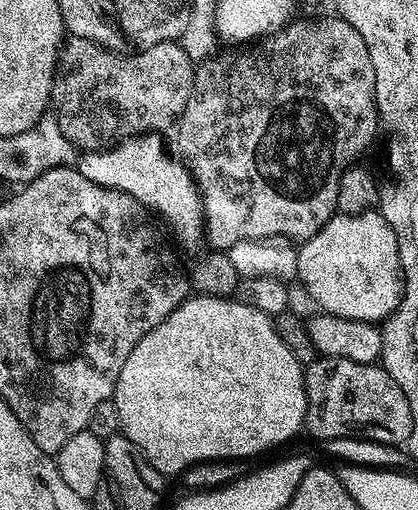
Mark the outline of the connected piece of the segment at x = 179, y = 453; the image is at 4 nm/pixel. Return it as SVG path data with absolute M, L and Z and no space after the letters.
M198 294L188 295L187 299L161 322L161 326L153 326L137 346L133 346L133 354L125 358L125 366L121 366L121 378L117 378L115 395L113 397L117 414L119 415L119 426L122 435L127 436L145 454L145 458L164 477L172 478L178 472L199 464L202 460L239 460L242 456L255 456L258 452L267 452L278 444L294 438L304 427L307 419L307 391L303 381L304 365L293 358L293 353L285 347L285 342L275 329L275 321L266 316L261 310L253 310L253 306L245 306L234 298L217 298L216 296L200 296Z

